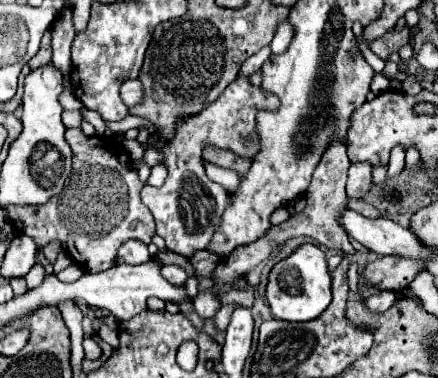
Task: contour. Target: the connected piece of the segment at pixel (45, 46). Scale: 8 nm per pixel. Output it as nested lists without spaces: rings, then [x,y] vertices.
[[[48,30],[42,38],[42,46],[40,46],[38,54],[28,62],[28,66],[34,70],[34,68],[40,68],[40,66],[48,64],[50,60],[52,60],[52,46],[50,46],[50,30]]]

